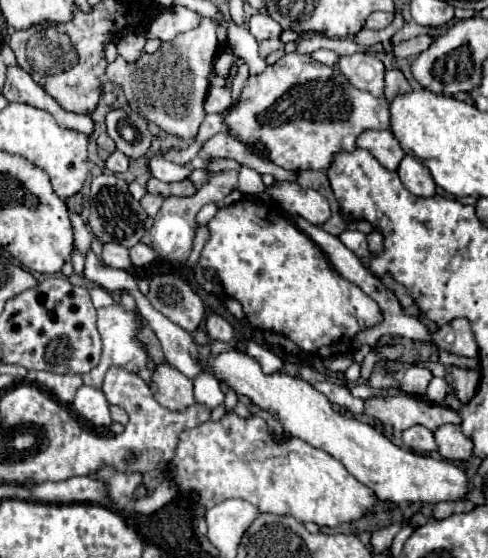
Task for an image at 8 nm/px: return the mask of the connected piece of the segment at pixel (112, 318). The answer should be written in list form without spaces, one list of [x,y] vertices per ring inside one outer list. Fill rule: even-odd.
[[[122,302],[122,304],[112,304],[112,306],[108,306],[108,308],[100,308],[100,310],[98,310],[98,332],[100,332],[100,336],[102,336],[104,348],[102,348],[100,364],[98,364],[94,370],[82,374],[84,384],[100,388],[100,386],[102,386],[102,380],[104,380],[104,374],[106,374],[106,370],[108,370],[110,366],[122,366],[122,368],[126,368],[128,372],[138,372],[140,368],[146,366],[148,354],[146,354],[144,346],[134,338],[134,334],[136,334],[136,330],[138,330],[138,320],[136,320],[136,316],[134,316],[134,310],[136,310],[136,304],[134,304],[134,302],[130,302],[130,304],[126,304],[126,302]]]

